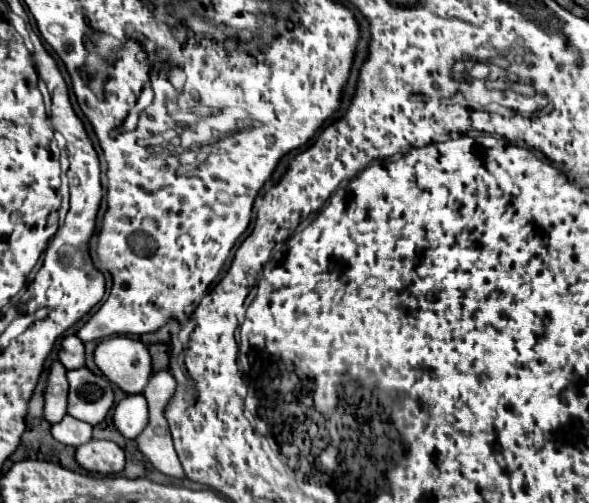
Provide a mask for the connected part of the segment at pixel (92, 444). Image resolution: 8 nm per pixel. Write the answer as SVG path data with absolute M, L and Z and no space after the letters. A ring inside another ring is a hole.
M92 439L76 449L76 461L90 473L116 475L124 469L124 451L112 441Z

